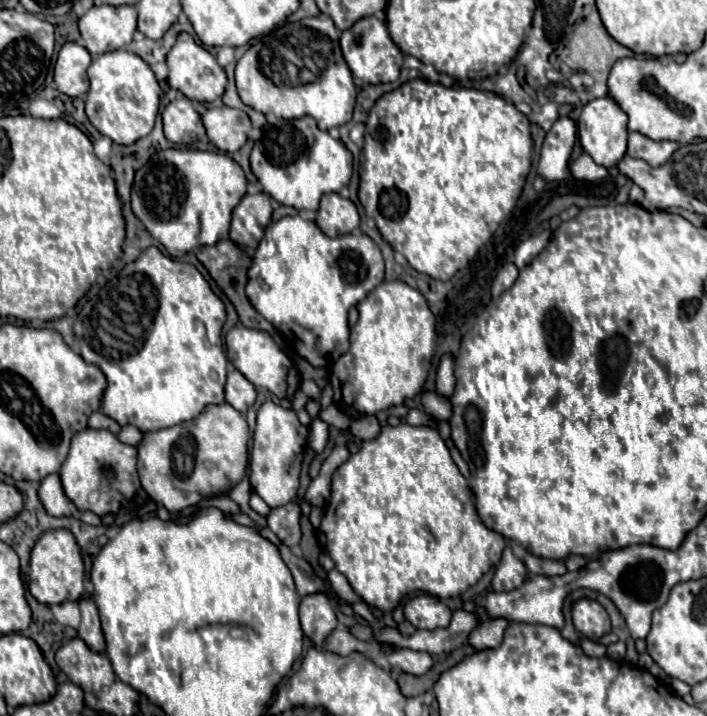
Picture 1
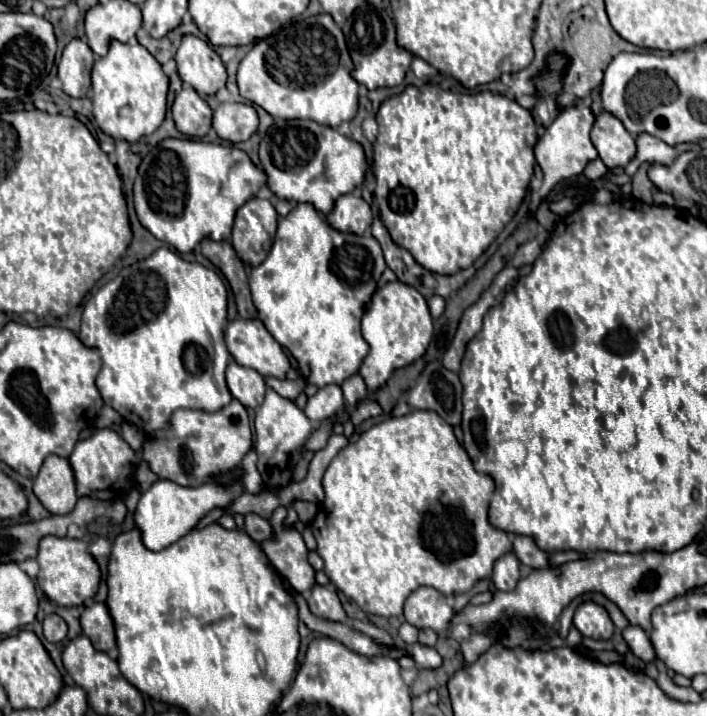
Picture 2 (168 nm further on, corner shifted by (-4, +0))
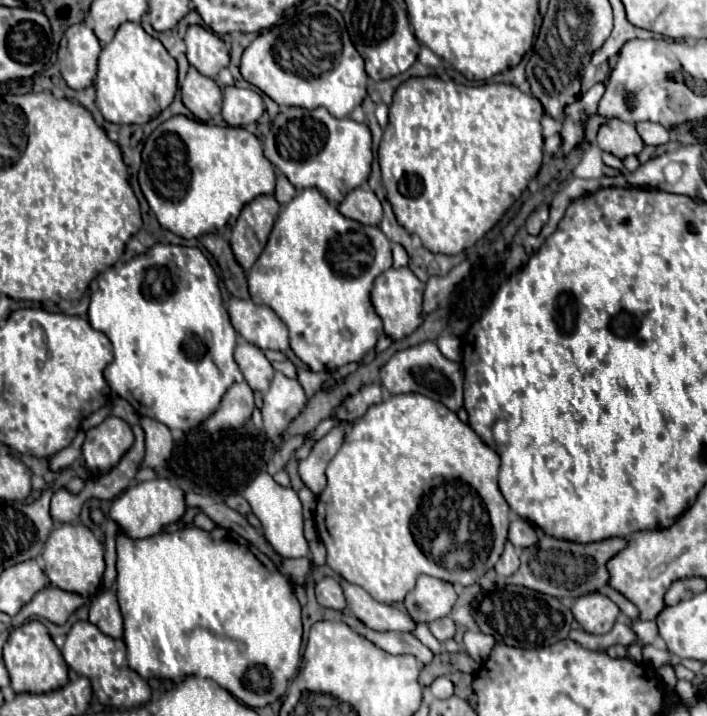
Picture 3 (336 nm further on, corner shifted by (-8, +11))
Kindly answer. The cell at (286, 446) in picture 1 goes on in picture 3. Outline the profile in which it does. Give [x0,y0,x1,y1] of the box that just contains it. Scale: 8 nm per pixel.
[262,372,306,446]

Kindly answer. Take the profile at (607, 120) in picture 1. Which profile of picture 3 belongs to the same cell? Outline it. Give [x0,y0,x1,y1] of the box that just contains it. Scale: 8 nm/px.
[596,118,644,158]

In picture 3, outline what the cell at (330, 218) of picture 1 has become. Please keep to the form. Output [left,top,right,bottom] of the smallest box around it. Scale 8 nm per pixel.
[338,188,382,226]

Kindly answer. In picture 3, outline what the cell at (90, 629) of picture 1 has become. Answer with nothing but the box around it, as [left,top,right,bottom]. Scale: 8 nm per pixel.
[90,590,122,638]

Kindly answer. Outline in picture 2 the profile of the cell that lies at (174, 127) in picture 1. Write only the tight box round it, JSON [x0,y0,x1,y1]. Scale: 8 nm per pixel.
[172,85,212,139]

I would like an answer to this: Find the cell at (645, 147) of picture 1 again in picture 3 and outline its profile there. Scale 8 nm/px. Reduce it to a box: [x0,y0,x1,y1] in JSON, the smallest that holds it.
[636,122,670,146]

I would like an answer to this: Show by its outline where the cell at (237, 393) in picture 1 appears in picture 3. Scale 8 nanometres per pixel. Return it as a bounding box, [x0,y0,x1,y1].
[234,340,274,390]

